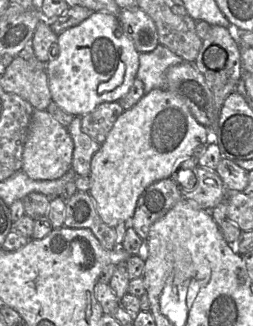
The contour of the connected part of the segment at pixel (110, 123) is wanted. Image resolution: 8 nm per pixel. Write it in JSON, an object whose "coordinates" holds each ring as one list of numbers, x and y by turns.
{"coordinates":[[119,102,101,103,93,111,81,117,82,131,101,145,124,111]]}

